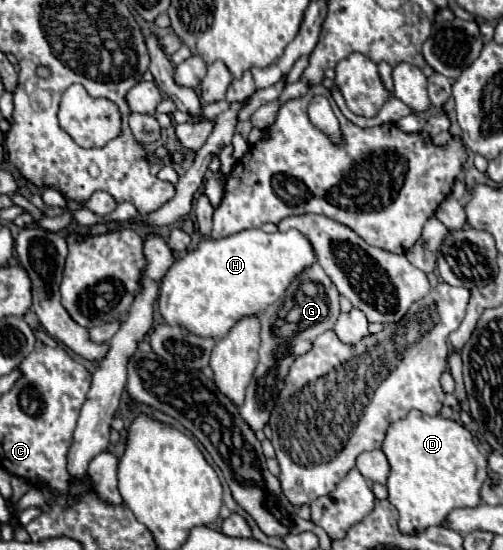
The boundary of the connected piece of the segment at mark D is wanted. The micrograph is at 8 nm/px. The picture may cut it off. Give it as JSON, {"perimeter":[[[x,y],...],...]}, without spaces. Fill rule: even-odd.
{"perimeter":[[[411,410],[403,420],[389,426],[383,452],[391,464],[391,474],[387,478],[389,502],[399,512],[399,530],[403,534],[415,534],[415,530],[427,530],[429,526],[445,526],[447,514],[453,508],[481,504],[479,492],[487,478],[487,458],[477,450],[473,436],[461,424],[441,416],[431,418],[419,410]]]}

